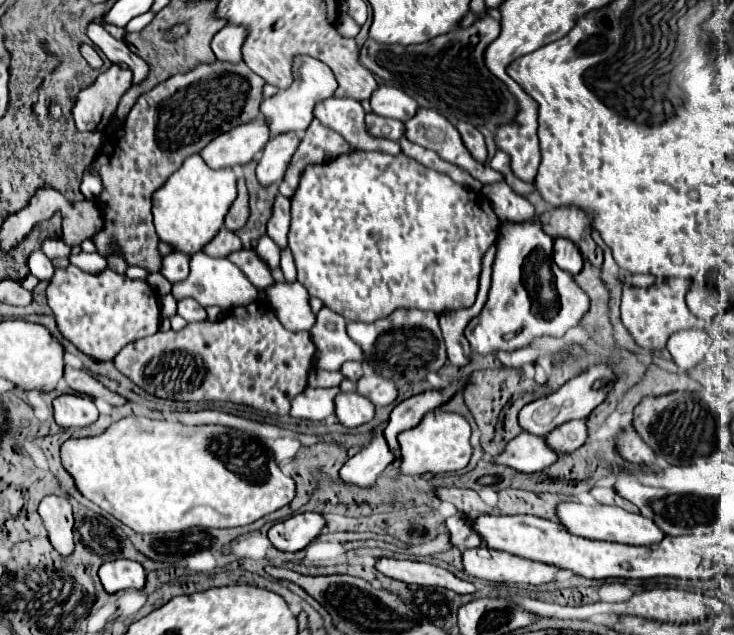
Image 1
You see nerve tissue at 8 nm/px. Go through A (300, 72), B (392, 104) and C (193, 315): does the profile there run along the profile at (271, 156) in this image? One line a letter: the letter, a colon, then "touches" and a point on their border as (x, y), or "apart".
A: touches (286, 132)
B: apart
C: apart

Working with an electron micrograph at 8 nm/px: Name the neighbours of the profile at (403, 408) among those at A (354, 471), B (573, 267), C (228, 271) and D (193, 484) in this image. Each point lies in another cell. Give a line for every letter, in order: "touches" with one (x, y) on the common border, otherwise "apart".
A: touches (387, 444)
B: apart
C: apart
D: apart

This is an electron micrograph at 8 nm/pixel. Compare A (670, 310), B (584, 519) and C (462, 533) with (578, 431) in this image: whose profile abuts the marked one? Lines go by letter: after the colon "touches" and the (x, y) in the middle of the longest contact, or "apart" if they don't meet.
A: apart
B: apart
C: apart

